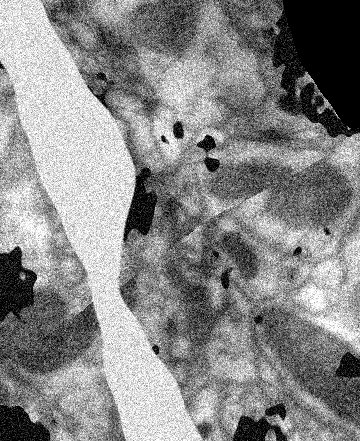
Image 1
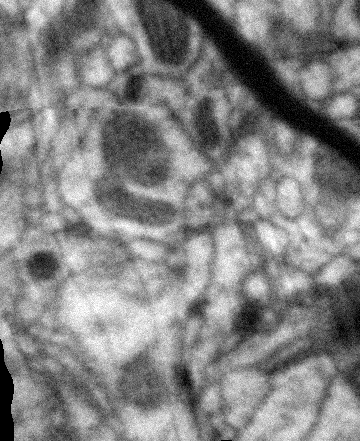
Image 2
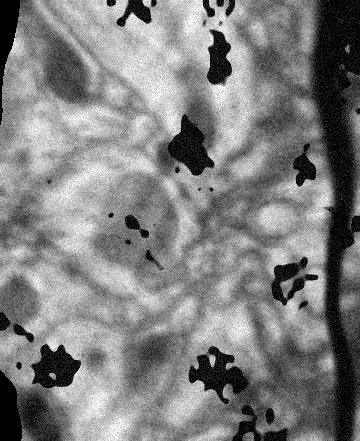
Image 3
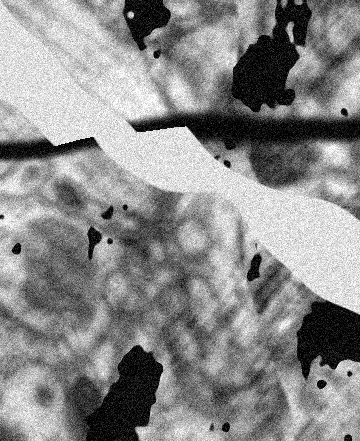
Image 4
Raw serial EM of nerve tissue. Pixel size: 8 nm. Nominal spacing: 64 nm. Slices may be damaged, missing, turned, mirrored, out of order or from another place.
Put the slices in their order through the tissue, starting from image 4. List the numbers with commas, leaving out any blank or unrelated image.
4, 3, 2, 1

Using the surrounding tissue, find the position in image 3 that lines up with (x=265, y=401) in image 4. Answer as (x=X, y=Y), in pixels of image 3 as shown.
(x=329, y=382)

